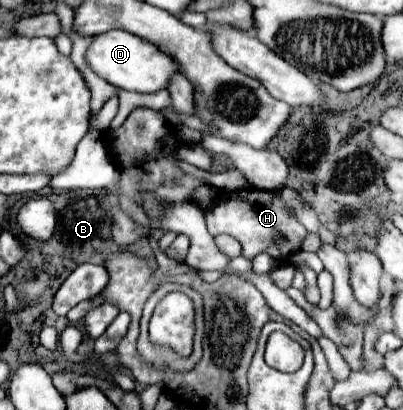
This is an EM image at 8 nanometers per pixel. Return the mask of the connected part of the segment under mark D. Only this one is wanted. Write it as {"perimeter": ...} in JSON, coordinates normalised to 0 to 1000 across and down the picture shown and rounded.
{"perimeter":[[[278,71],[268,80],[248,80],[233,90],[213,144],[233,178],[258,188],[268,202],[313,217],[313,222],[342,222],[342,227],[387,227],[402,217],[417,217],[422,193],[442,178],[452,178],[447,159],[412,129],[402,129],[382,105],[347,95],[342,85],[328,85],[303,71]]]}

